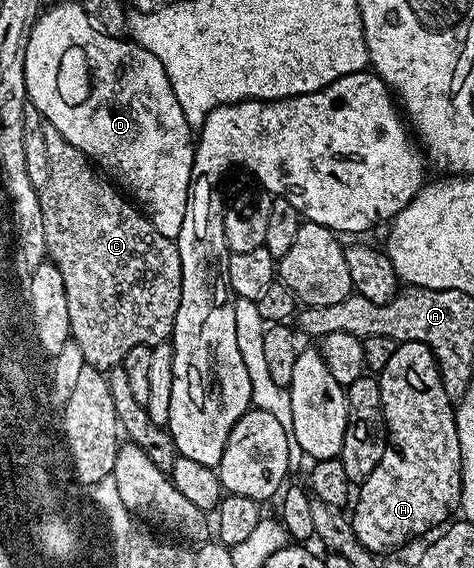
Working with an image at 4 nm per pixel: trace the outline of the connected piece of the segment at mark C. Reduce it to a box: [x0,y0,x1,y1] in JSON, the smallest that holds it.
[40,126,182,370]

